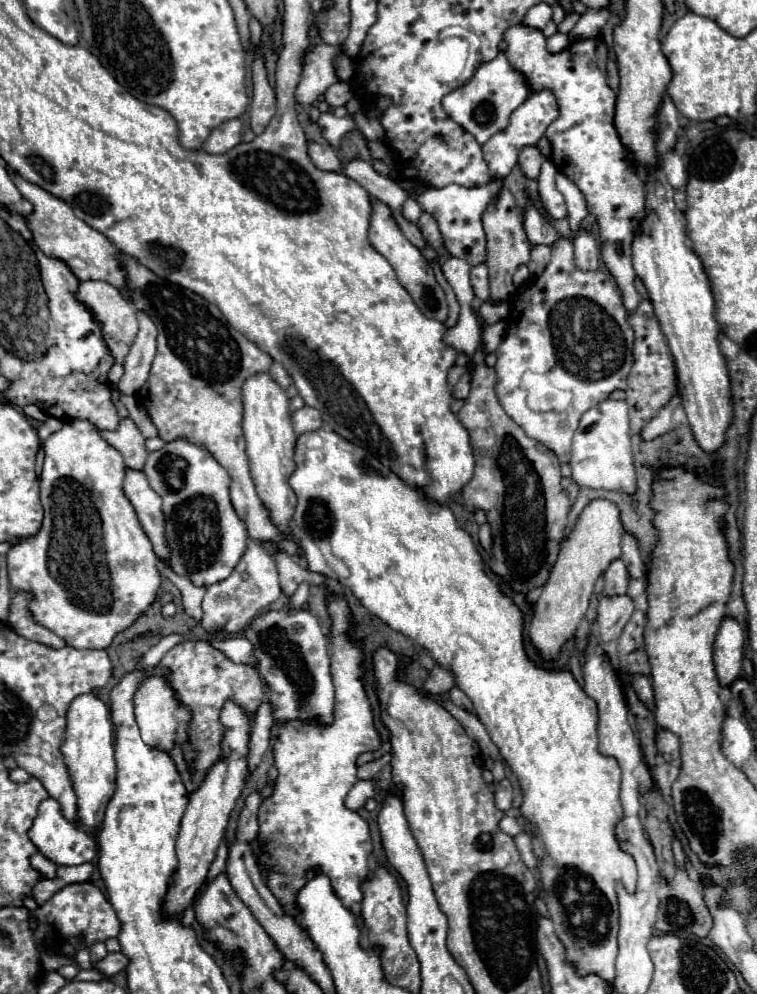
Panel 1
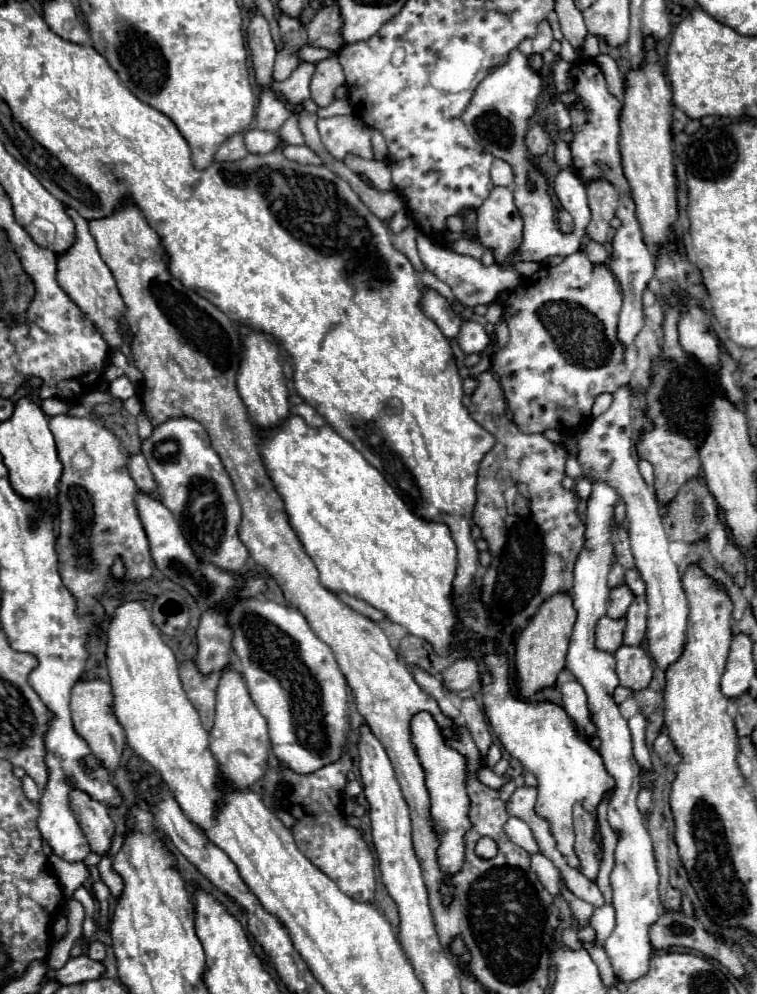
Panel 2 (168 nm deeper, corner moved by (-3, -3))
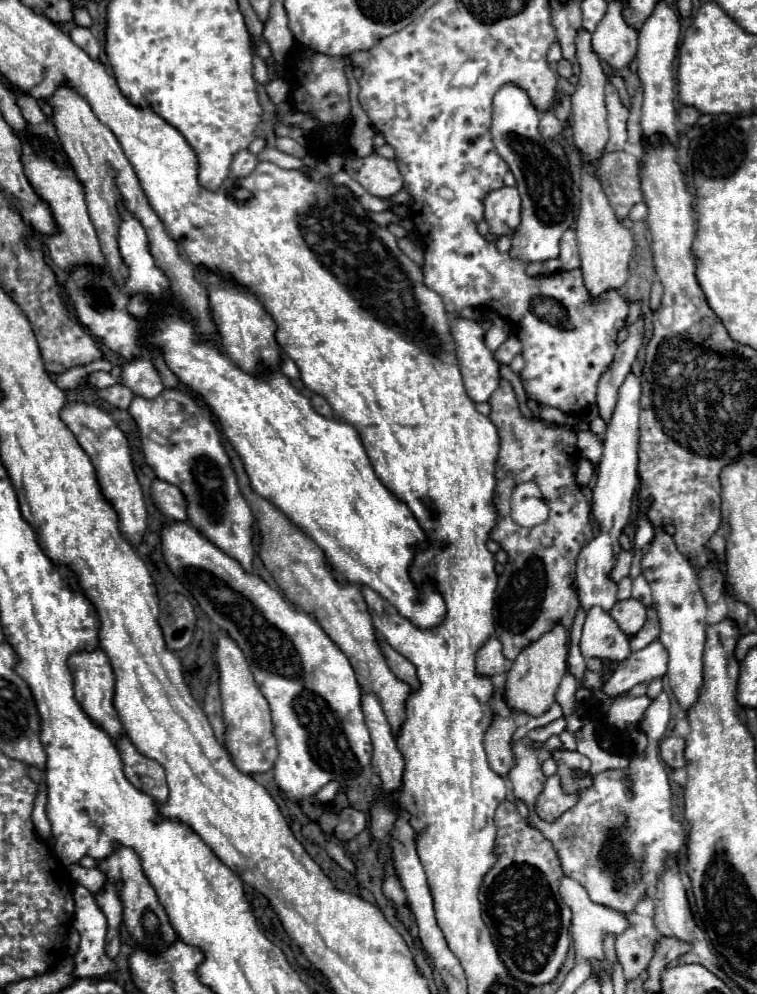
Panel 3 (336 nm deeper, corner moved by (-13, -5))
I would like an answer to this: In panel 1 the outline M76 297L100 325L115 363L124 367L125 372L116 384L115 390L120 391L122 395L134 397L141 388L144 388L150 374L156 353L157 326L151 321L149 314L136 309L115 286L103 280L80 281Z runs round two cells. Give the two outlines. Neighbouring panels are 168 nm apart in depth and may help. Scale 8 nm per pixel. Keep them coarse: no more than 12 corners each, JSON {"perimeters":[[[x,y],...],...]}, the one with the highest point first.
{"perimeters":[[[103,280],[76,297],[100,325],[115,363],[139,332],[136,307]],[[136,309],[139,332],[115,386],[134,397],[147,383],[158,328]]]}

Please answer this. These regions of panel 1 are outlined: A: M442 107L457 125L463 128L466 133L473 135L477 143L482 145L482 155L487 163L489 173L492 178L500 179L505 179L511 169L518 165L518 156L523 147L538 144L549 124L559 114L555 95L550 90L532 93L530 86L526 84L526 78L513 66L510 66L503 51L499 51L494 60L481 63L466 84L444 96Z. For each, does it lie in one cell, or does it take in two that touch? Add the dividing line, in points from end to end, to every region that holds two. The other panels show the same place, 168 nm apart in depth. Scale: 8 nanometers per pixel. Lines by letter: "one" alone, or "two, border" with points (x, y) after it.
A: two, border (532, 93), (509, 116), (509, 121), (505, 127), (491, 135), (481, 144)

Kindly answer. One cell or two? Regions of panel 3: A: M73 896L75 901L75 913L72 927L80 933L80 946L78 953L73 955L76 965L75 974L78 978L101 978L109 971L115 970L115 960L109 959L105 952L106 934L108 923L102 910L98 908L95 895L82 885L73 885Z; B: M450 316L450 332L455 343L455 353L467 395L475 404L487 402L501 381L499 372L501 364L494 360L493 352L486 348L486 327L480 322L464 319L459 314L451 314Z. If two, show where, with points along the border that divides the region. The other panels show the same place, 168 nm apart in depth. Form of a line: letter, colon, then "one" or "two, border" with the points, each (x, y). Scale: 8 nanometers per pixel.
A: one
B: one

